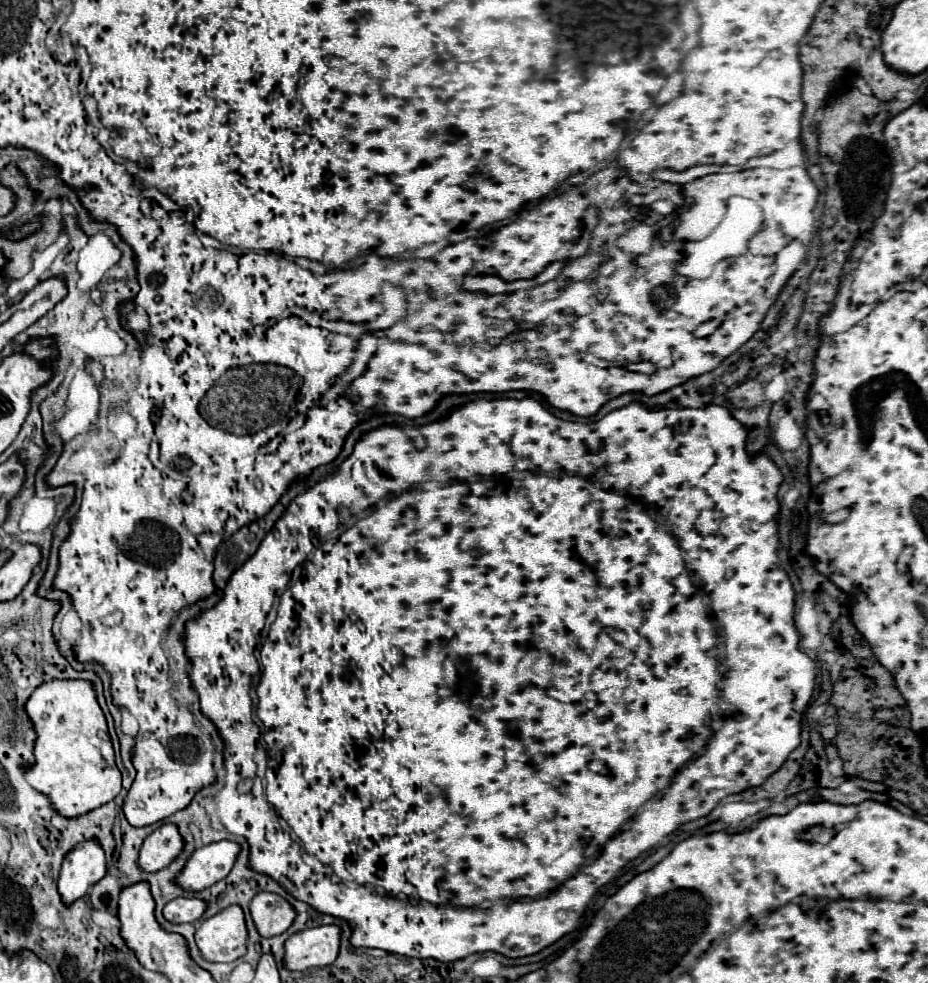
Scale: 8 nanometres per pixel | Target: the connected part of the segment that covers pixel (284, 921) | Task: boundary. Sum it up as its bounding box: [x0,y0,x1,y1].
[250,892,296,938]

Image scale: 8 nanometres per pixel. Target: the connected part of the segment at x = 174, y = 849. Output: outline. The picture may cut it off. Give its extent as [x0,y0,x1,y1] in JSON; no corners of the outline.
[138,824,184,872]

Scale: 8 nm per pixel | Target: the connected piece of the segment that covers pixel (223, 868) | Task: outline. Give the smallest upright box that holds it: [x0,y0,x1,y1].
[176,840,240,890]

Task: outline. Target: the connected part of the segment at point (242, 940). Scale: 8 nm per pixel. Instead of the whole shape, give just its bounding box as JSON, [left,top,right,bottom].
[194,906,246,962]

